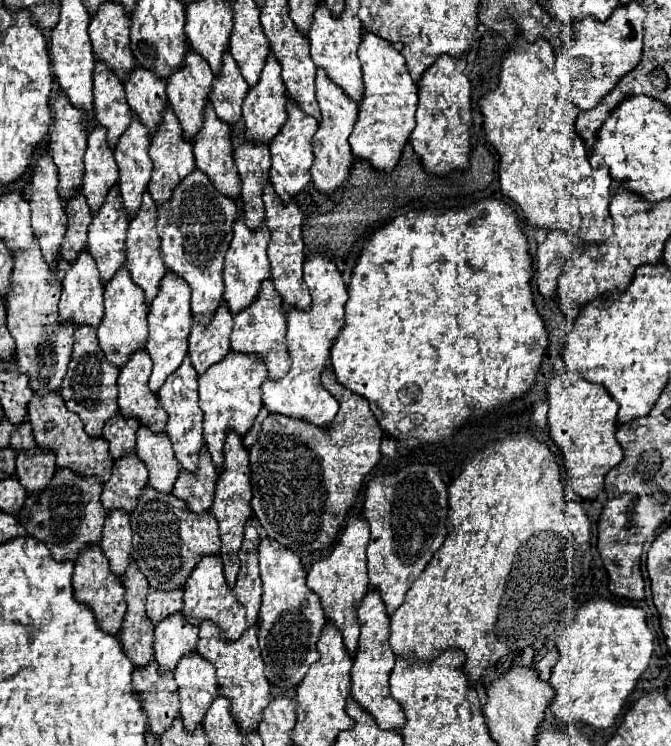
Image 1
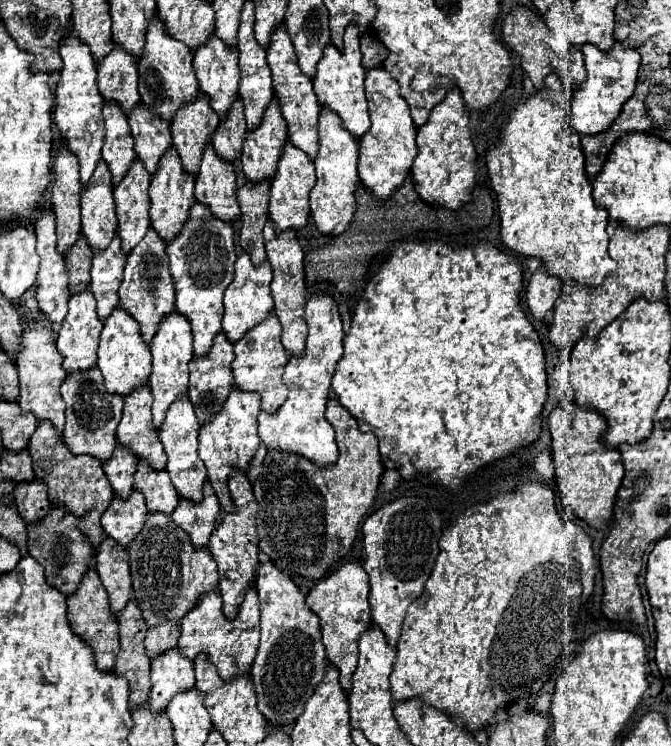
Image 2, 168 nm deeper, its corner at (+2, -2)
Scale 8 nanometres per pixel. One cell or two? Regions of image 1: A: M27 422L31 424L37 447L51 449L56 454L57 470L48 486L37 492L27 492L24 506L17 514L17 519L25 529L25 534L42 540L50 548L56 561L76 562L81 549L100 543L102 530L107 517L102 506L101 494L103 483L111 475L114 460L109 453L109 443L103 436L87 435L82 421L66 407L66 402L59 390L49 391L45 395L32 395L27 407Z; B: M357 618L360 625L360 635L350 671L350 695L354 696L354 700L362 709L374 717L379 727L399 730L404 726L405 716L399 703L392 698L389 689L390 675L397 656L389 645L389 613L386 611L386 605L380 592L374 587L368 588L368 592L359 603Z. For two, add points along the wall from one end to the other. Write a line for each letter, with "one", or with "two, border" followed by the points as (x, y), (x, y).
A: two, border (57, 468), (69, 467), (82, 475), (94, 474), (102, 483)
B: one

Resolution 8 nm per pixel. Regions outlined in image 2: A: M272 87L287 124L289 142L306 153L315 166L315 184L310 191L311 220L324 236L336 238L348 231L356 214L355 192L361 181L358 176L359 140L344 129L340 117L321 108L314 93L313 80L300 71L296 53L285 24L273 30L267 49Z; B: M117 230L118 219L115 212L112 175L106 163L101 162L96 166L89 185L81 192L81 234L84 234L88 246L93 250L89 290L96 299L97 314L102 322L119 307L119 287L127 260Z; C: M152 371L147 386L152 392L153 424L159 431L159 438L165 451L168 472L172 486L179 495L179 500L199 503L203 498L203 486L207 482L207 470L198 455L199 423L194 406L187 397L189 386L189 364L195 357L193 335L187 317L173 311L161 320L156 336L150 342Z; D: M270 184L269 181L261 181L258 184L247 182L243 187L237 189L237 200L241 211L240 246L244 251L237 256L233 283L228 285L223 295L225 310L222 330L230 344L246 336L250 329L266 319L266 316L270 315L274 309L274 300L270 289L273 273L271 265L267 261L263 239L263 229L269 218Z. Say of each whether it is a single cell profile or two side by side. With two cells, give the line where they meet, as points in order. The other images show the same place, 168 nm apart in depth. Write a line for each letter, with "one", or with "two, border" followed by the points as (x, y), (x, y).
A: two, border (321, 108), (317, 124), (319, 148), (314, 161)
B: two, border (116, 233), (104, 249), (93, 250)
C: two, border (186, 396), (180, 396), (167, 408), (159, 432)
D: two, border (243, 252), (257, 265), (266, 260)

